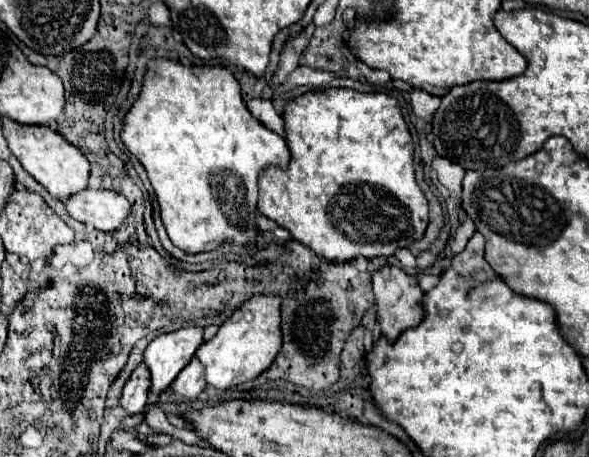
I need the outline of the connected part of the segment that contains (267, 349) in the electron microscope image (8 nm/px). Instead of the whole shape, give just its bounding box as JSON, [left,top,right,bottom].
[195,296,283,390]

